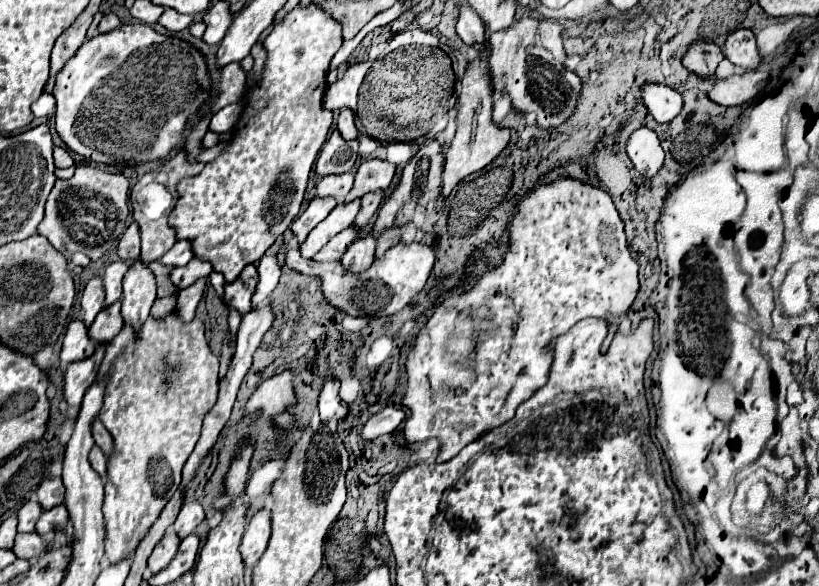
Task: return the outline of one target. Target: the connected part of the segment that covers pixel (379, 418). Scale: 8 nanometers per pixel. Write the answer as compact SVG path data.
M387 406L383 408L381 412L373 414L369 418L369 422L363 426L361 430L361 438L363 440L373 440L377 436L383 436L383 434L391 434L395 432L401 424L405 422L405 412L401 408L395 408L395 406Z

